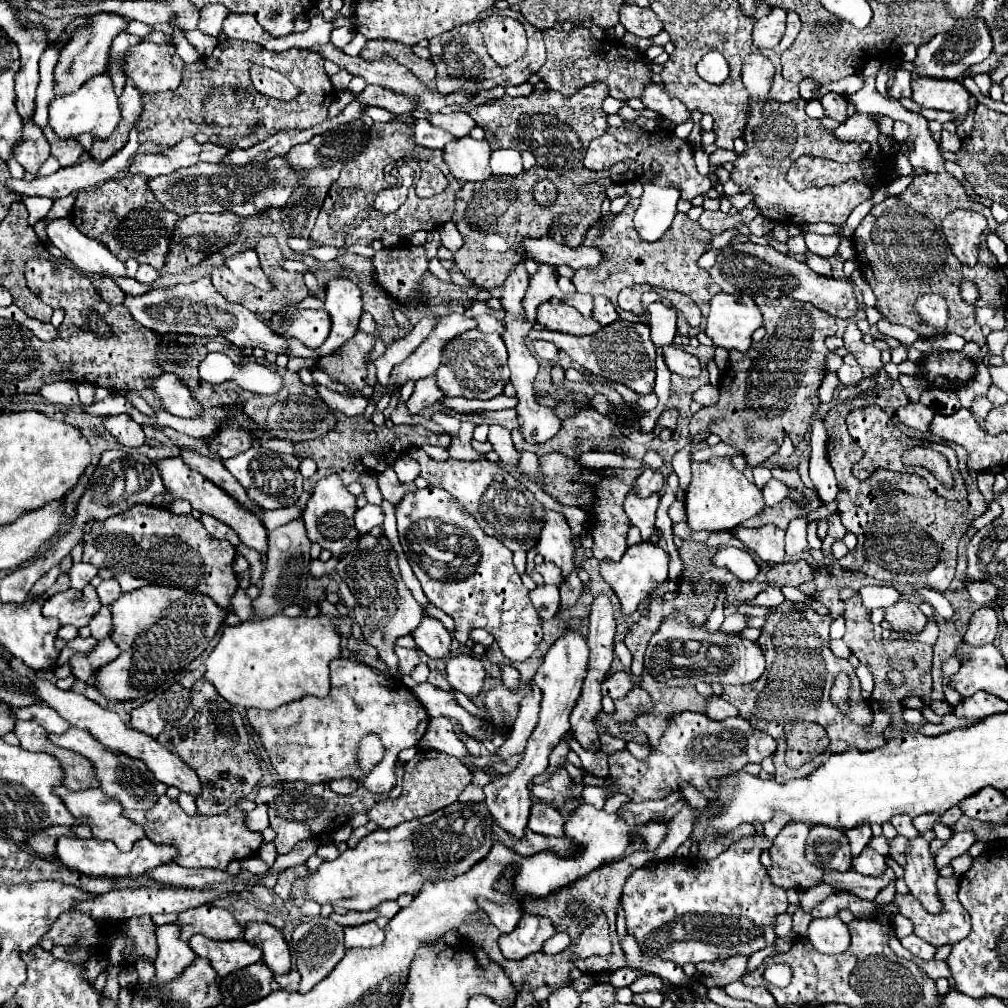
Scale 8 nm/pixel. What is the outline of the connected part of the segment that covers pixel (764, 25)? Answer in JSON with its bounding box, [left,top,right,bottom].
[754,7,786,49]

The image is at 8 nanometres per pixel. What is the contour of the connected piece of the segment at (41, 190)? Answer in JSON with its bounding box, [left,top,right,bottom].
[6,125,140,199]

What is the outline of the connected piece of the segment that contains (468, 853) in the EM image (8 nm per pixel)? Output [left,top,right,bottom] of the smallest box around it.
[290,803,492,911]

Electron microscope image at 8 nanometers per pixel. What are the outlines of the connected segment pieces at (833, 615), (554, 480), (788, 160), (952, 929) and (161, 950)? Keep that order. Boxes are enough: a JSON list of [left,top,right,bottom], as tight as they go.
[[722,587,884,781],[536,453,642,561],[730,53,872,225],[894,876,970,947],[154,923,196,983]]

